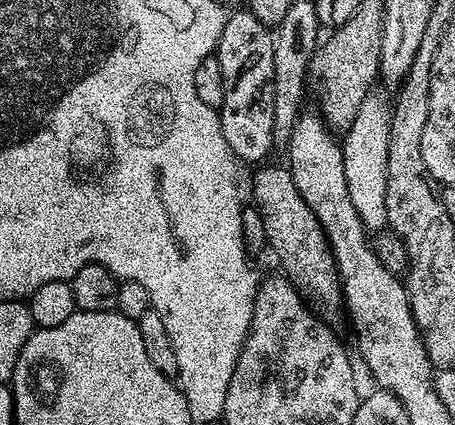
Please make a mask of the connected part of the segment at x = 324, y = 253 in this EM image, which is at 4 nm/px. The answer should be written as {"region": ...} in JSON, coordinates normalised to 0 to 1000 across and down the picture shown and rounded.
{"region":[[[578,388],[574,395],[578,400],[567,400],[558,409],[558,466],[554,466],[556,482],[565,485],[569,494],[576,496],[576,515],[580,518],[580,546],[585,548],[585,567],[589,572],[591,586],[598,591],[602,586],[602,598],[607,605],[611,605],[611,616],[615,624],[622,626],[626,652],[635,654],[640,664],[646,666],[648,673],[657,678],[666,678],[670,682],[670,689],[679,694],[684,692],[690,701],[701,701],[703,708],[710,711],[716,720],[734,720],[754,708],[754,694],[752,694],[752,668],[743,649],[743,626],[734,616],[734,595],[725,588],[725,569],[721,562],[716,562],[716,548],[712,546],[712,536],[703,527],[703,518],[695,508],[695,499],[686,499],[686,489],[677,485],[673,473],[668,471],[668,461],[659,456],[659,442],[651,442],[651,433],[642,424],[642,414],[637,412],[635,398],[622,395],[620,400],[611,391],[585,391]]]}

